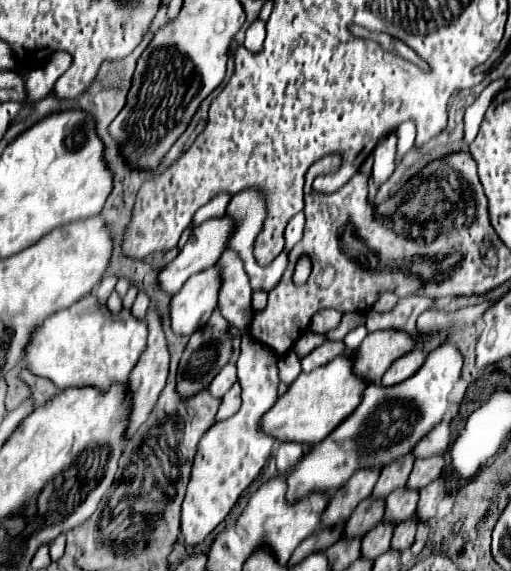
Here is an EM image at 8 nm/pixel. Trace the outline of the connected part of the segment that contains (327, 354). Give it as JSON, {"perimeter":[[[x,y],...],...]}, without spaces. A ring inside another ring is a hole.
{"perimeter":[[[327,342],[327,344],[321,344],[319,348],[315,348],[315,352],[311,352],[309,356],[305,356],[301,360],[301,368],[303,372],[311,372],[319,366],[325,366],[327,362],[331,362],[333,358],[341,356],[345,352],[345,344],[343,342]]]}

